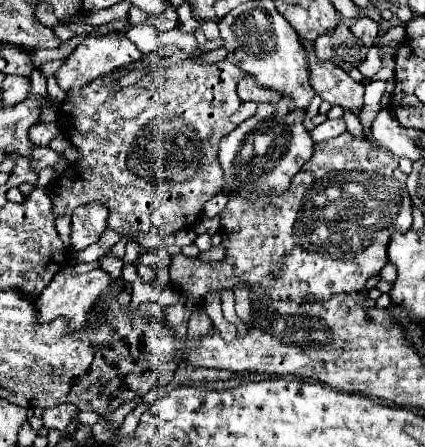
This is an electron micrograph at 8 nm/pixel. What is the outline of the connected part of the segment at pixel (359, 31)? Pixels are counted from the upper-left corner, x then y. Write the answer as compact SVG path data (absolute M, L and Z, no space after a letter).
M358 16L358 20L352 22L350 26L352 34L358 36L366 46L374 46L376 36L378 36L378 22L374 22L368 16Z

